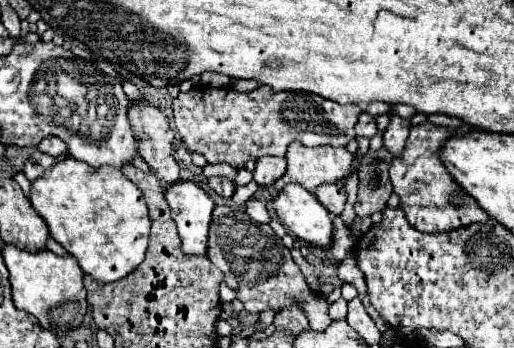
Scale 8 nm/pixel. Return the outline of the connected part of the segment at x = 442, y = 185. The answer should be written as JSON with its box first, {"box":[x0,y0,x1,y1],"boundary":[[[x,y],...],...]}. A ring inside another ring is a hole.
{"box":[389,123,489,233],"boundary":[[[421,123],[411,127],[407,145],[399,157],[393,157],[393,163],[389,167],[393,191],[401,199],[401,209],[407,217],[407,221],[423,231],[423,233],[441,233],[441,231],[451,231],[459,227],[467,227],[471,223],[485,223],[489,215],[479,207],[477,201],[471,199],[471,195],[457,185],[457,181],[447,173],[443,167],[439,153],[445,145],[447,139],[455,135],[467,135],[473,127],[463,123],[457,129],[449,127],[437,127],[433,123]]]}

